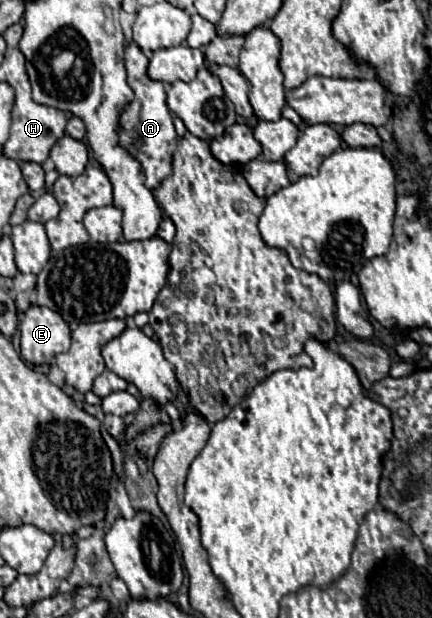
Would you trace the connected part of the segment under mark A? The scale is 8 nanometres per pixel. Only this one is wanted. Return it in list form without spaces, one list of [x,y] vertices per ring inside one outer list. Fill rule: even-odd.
[[[135,43],[125,47],[125,63],[127,63],[127,75],[129,85],[135,93],[133,103],[129,103],[121,115],[121,145],[137,157],[145,169],[147,181],[145,185],[149,189],[157,189],[173,171],[173,153],[177,149],[177,133],[173,127],[173,117],[165,103],[165,89],[159,81],[149,81],[145,77],[145,69],[149,65],[149,59],[137,49]]]

